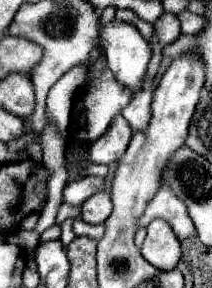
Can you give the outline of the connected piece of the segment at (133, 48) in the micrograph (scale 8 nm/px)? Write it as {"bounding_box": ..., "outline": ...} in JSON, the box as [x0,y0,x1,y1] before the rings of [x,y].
{"bounding_box":[98,18,150,90],"outline":[[[98,18],[98,32],[100,44],[106,52],[108,68],[114,72],[116,80],[138,90],[150,60],[148,40],[144,40],[134,24],[126,24],[122,20],[102,24],[102,20]]]}

